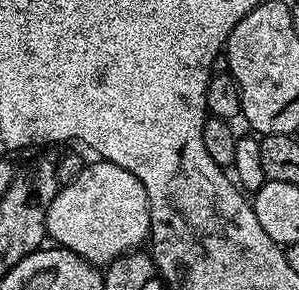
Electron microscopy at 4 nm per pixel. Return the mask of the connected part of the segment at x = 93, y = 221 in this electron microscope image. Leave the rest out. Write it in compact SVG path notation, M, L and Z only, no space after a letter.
M109 160L94 161L94 164L86 163L74 180L58 187L55 198L48 204L45 234L56 247L71 250L94 266L104 266L127 252L140 249L144 245L141 243L149 240L151 214L147 190L143 190L143 182L131 170L123 170L123 166L115 166Z

